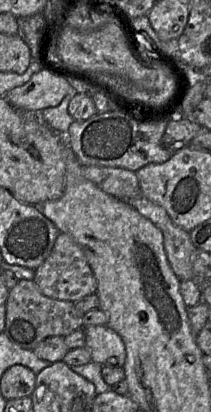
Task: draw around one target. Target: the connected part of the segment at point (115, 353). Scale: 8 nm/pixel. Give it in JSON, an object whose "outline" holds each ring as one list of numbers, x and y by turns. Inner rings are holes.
{"outline":[[108,325,84,326,85,347,91,352,91,361,107,366,123,367,125,344,120,335]]}

